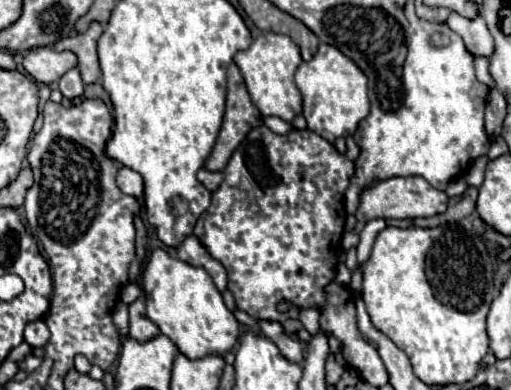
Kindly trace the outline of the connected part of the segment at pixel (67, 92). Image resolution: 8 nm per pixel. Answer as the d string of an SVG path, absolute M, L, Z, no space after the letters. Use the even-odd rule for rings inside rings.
M70 69L66 71L62 77L60 77L60 91L66 99L74 99L74 97L80 97L82 91L84 91L84 83L82 83L82 77L78 73L78 69Z

